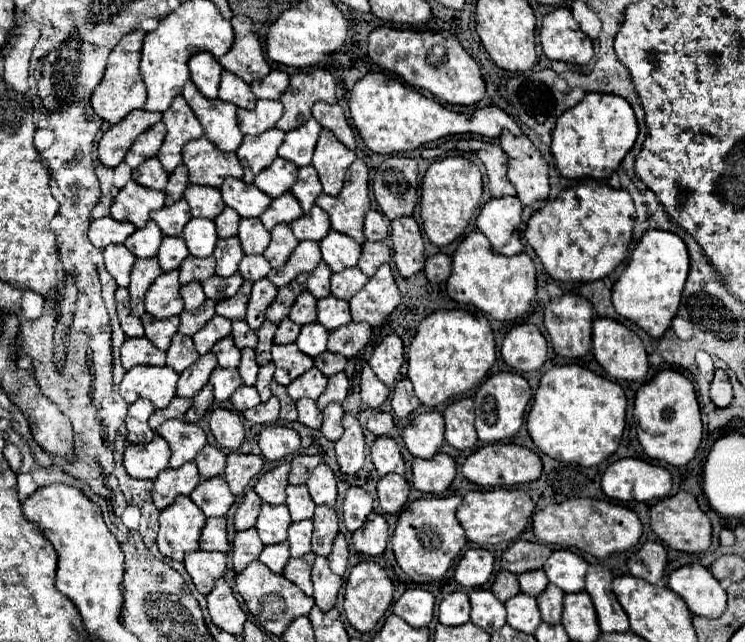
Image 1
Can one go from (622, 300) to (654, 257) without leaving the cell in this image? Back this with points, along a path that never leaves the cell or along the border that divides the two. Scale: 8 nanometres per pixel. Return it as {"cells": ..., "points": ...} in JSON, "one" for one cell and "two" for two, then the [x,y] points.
{"cells":"one","points":[[641,278]]}

